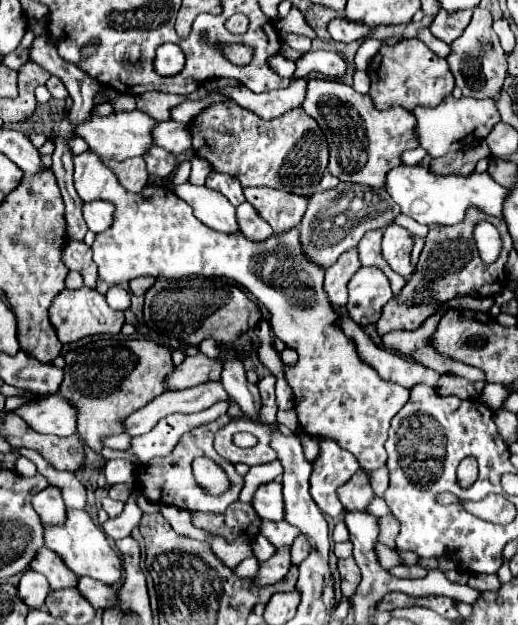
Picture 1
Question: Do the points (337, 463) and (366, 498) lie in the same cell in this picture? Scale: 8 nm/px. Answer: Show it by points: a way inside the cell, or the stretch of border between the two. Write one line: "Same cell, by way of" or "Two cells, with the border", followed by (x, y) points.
Two cells, with the border (344, 511), (342, 503), (338, 500), (337, 489), (346, 484), (357, 472), (358, 468)

